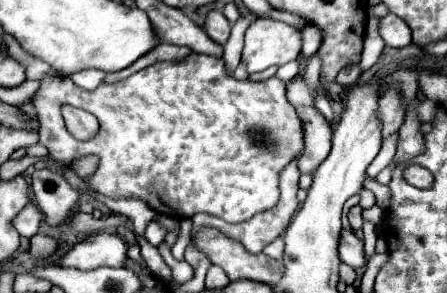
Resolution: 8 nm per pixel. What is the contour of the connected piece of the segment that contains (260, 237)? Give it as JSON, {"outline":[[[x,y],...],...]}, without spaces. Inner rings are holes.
{"outline":[[[292,160],[292,164],[288,164],[284,168],[284,172],[280,174],[280,200],[274,208],[266,210],[266,212],[260,212],[256,216],[252,216],[250,220],[246,222],[240,222],[240,224],[228,224],[224,222],[222,218],[216,218],[216,216],[210,216],[210,214],[196,214],[192,220],[194,220],[194,232],[196,228],[200,228],[200,224],[212,224],[214,228],[220,228],[226,236],[232,236],[234,240],[240,240],[244,246],[248,246],[250,252],[262,252],[266,244],[270,244],[272,240],[276,240],[278,236],[282,236],[282,232],[286,230],[286,226],[290,224],[292,216],[296,214],[298,210],[298,200],[296,200],[296,192],[298,192],[298,178],[300,178],[300,170],[296,166],[296,160]]]}

